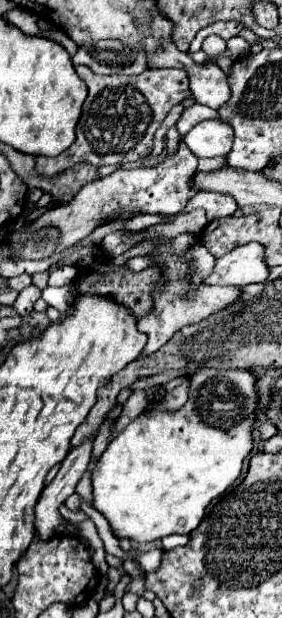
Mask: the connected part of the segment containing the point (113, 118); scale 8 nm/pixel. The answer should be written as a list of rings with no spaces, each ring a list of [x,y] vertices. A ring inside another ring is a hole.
[[[80,67],[78,75],[88,85],[88,97],[76,125],[76,141],[58,157],[36,157],[36,171],[42,175],[56,175],[80,161],[102,167],[138,161],[150,155],[154,149],[154,133],[162,125],[168,111],[176,103],[190,97],[188,75],[180,69],[148,69],[132,77],[104,77],[92,73],[88,67]]]

